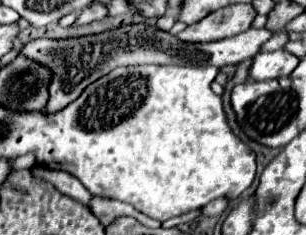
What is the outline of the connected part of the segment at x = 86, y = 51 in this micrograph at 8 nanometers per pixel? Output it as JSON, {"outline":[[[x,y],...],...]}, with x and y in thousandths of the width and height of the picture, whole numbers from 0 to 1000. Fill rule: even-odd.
{"outline":[[[402,102],[389,119],[265,153],[265,162],[219,162],[219,170],[160,170],[160,162],[121,162],[95,170],[69,204],[69,238],[114,255],[121,272],[147,281],[167,306],[167,357],[160,357],[160,434],[154,468],[180,477],[193,460],[212,460],[239,426],[258,417],[258,400],[324,340],[330,323],[356,315],[363,298],[389,281],[441,281],[441,272],[572,272],[572,281],[703,281],[729,289],[748,272],[781,272],[807,247],[827,247],[853,187],[866,187],[892,145],[873,119],[814,119],[801,145],[775,145],[755,162],[703,170],[703,179],[598,179],[578,153],[520,128],[507,102]]]}

